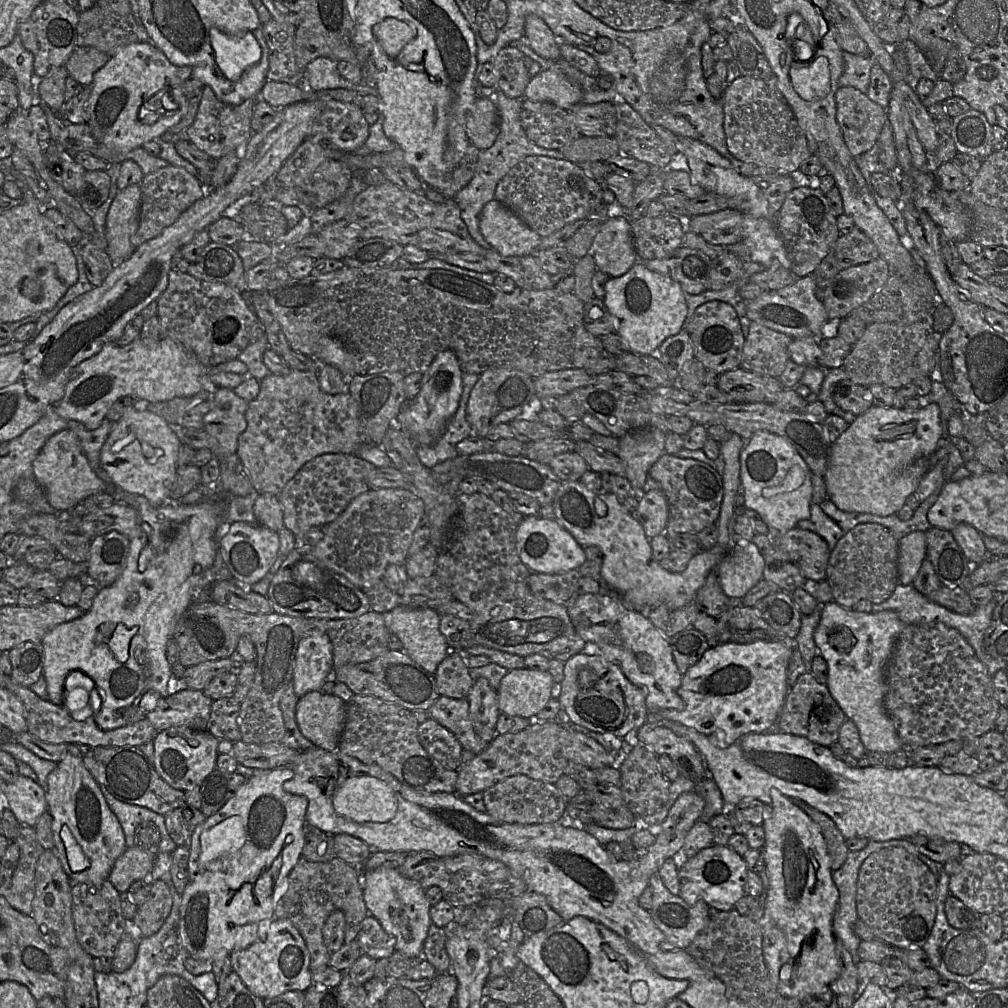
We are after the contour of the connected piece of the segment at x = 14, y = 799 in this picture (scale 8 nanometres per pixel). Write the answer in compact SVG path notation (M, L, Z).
M19 774L13 782L5 783L3 795L22 825L35 827L39 817L48 812L46 791L26 776Z

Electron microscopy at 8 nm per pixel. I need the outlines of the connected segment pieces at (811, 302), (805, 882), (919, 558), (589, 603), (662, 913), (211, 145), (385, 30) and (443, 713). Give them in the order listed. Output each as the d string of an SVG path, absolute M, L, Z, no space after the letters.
M813 274L801 277L784 288L765 292L759 298L749 301L747 317L794 339L816 336L819 340L821 327L829 320L824 304L818 297L818 286Z
M775 788L771 789L770 794L771 814L762 823L765 832L765 867L769 881L764 913L760 920L762 953L778 993L787 998L807 1000L829 988L841 974L833 931L839 892L832 879L830 858L819 826L793 802L796 799L782 795Z
M915 531L898 541L899 584L911 584L923 560L926 559L925 532Z
M613 593L575 596L566 605L579 636L587 643L597 645L604 659L619 667L630 682L644 693L648 712L684 707L678 694L682 674L673 659L670 638L664 636L649 619Z
M658 874L650 877L653 901L650 915L664 935L662 949L687 949L697 935L706 927L710 920L709 905L704 900L698 900L693 906L688 905L679 895L675 895L664 885Z
M204 85L203 94L193 124L186 130L185 138L213 160L235 152L238 159L245 155L246 145L253 134L251 118L257 99L247 99L237 106L220 101L211 87Z
M388 17L373 27L373 34L385 53L395 58L415 37L415 29L405 21Z
M440 696L428 711L431 718L457 737L464 750L479 755L489 744L475 732L469 712L467 699L453 699L446 696Z

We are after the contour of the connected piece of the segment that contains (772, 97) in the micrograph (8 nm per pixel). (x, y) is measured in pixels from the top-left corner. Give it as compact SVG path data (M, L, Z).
M741 75L729 83L721 97L723 127L729 152L743 162L759 162L790 174L811 156L806 137L776 85L774 76L759 79Z

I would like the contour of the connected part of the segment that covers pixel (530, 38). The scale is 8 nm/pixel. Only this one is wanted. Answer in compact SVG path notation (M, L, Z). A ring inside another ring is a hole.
M529 14L525 21L524 40L540 56L558 60L561 58L560 42L549 26L535 14Z

